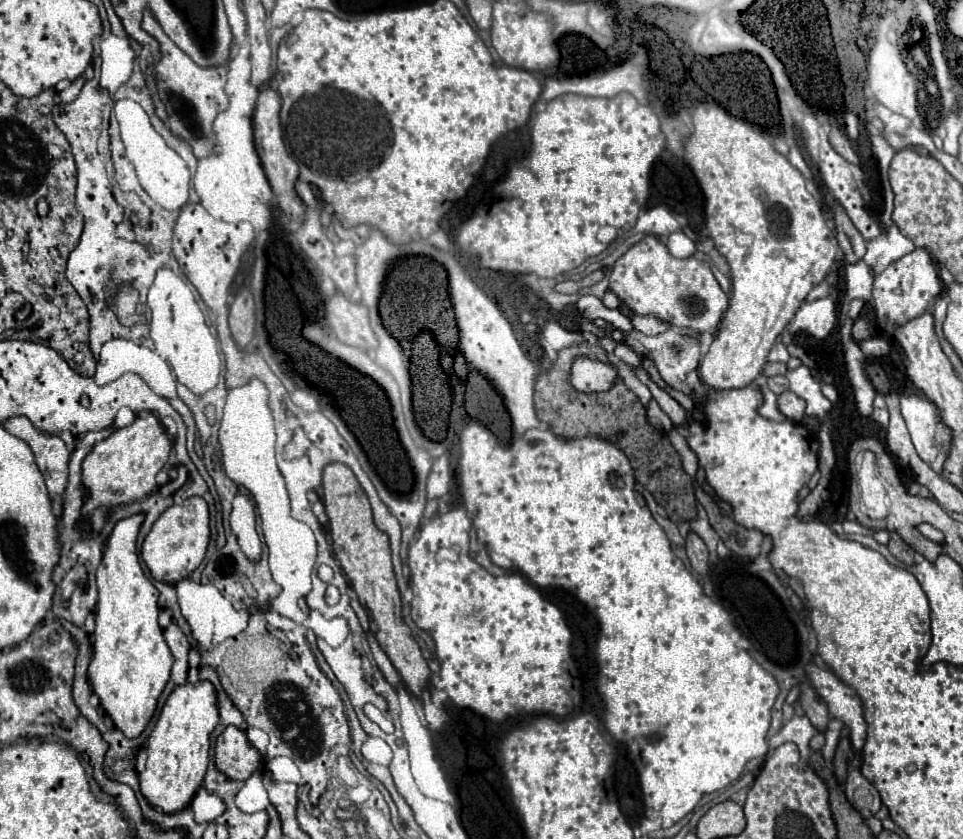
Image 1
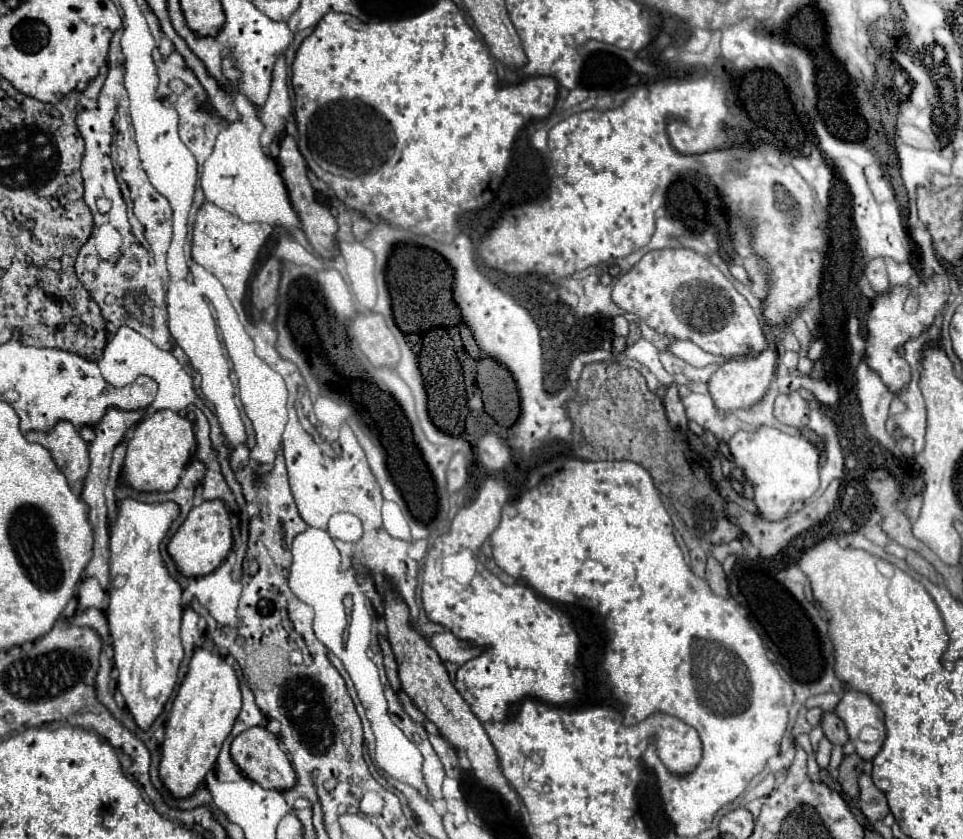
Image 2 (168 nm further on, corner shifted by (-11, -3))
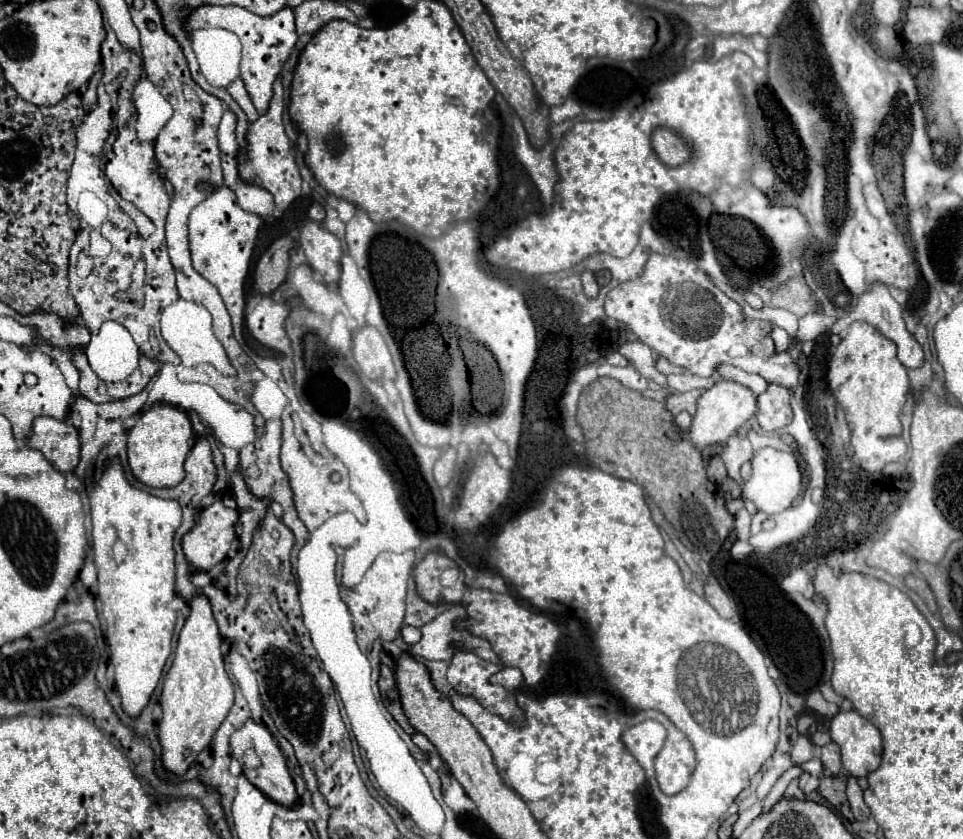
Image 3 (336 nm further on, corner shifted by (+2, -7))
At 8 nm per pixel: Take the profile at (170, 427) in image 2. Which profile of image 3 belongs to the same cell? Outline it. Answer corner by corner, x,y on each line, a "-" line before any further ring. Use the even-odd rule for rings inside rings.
154,404
128,432
128,466
136,480
150,488
172,488
184,478
184,458
192,448
194,432
188,416
172,406

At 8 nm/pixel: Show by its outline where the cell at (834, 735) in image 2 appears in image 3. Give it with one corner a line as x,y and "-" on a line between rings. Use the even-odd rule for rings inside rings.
834,742
826,744
826,746
822,746
822,748
818,750
818,754
820,754
820,760
822,760
822,764
828,768
830,774
840,774
840,772
842,772
842,762
840,762
840,748
838,748
838,744
834,744

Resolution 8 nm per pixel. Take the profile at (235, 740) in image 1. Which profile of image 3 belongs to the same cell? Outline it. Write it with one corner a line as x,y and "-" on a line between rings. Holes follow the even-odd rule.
248,720
240,730
236,730
230,738
230,750
234,752
236,758
240,758
240,762
246,767
242,770
242,774
260,790
264,792
268,798
272,798
274,802
280,802
282,806
292,806
298,800
294,782
290,778
288,766
286,766
286,758
278,746
278,740
268,732
268,728
264,724
256,724
254,720
-
246,746
254,748
256,753
249,749
242,756
242,752
246,750
-
258,754
258,756
257,756
-
260,758
260,759
259,759
-
248,768
256,768
256,770
248,770

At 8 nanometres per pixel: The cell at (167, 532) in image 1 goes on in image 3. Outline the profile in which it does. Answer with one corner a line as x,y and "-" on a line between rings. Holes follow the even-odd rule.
216,500
208,508
200,510
196,516
196,524
182,536
182,552
188,560
188,564
194,570
208,572
212,566
222,562
230,550
232,540
236,538
236,522
238,522
238,510
226,508
222,500

